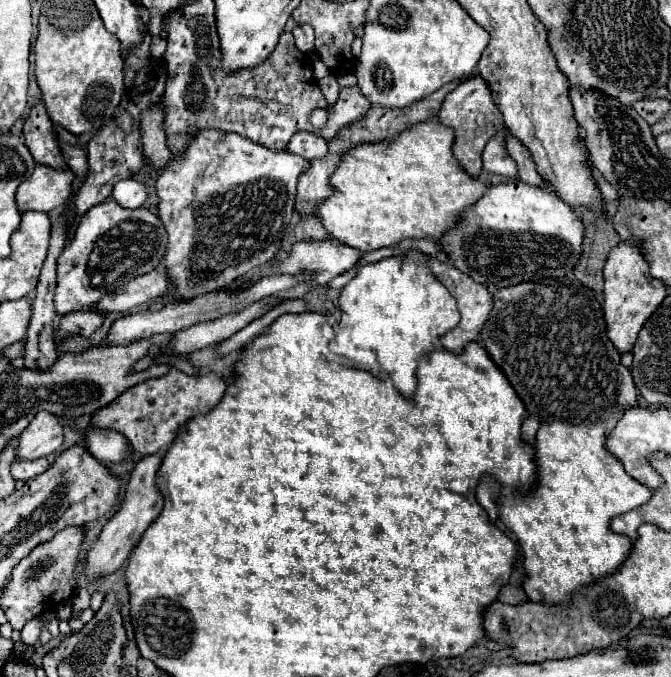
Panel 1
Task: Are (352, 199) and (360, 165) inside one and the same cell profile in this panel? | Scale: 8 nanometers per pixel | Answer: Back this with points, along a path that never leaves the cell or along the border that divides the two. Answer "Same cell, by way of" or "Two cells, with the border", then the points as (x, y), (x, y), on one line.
Same cell, by way of (368, 187)

